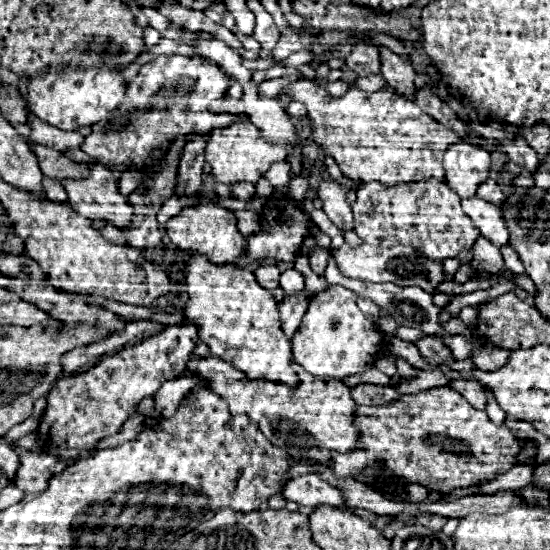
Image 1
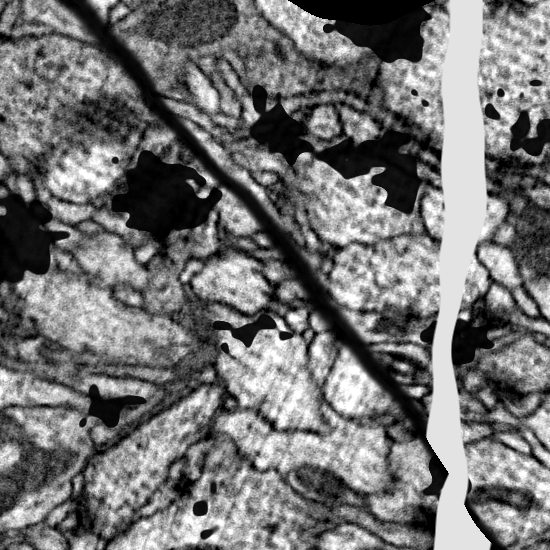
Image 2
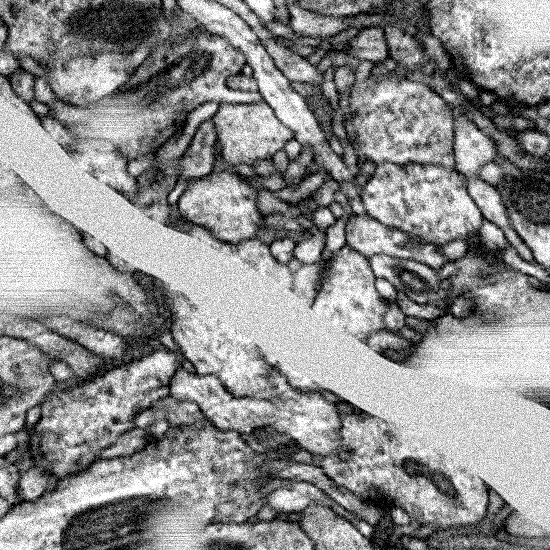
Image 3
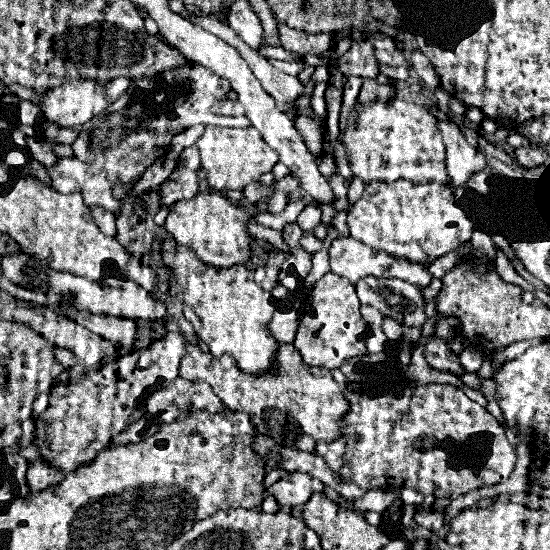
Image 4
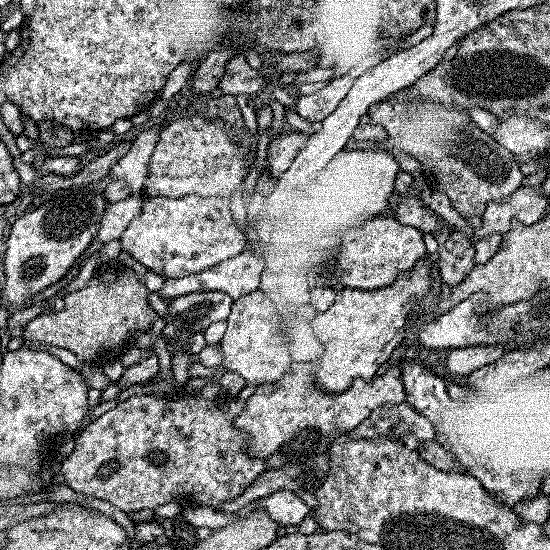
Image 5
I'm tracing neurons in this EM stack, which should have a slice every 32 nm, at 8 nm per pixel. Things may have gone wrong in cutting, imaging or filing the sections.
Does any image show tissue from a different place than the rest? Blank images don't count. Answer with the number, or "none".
none

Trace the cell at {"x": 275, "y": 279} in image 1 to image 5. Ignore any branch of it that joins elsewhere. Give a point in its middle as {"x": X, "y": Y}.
{"x": 321, "y": 299}

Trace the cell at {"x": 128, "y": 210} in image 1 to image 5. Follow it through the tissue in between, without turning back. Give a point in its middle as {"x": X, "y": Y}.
{"x": 528, "y": 204}

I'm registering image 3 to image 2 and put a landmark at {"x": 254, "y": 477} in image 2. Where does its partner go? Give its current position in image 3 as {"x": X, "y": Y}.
{"x": 217, "y": 437}

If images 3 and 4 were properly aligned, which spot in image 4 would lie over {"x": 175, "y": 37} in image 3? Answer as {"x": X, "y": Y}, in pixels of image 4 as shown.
{"x": 158, "y": 64}

